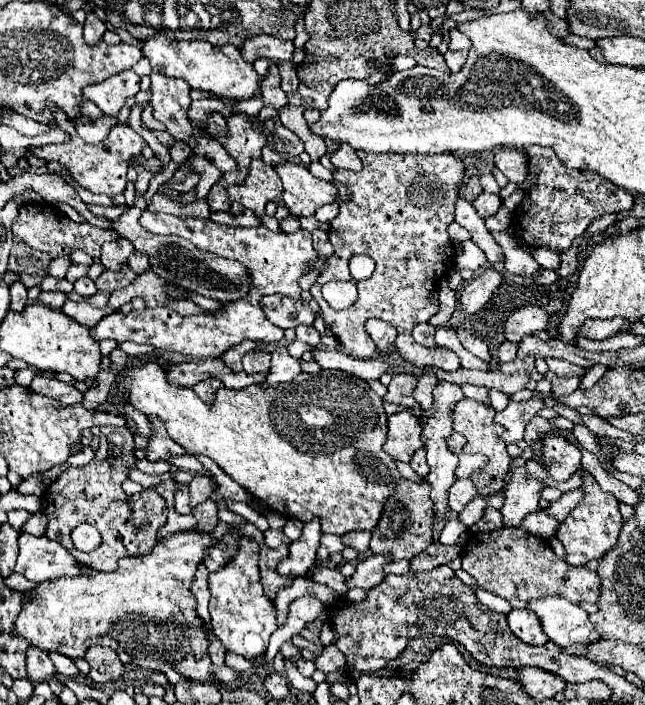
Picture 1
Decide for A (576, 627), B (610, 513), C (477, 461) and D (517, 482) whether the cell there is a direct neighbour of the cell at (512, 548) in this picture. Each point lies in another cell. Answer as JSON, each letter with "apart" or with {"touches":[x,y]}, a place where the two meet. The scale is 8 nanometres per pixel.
{"A":{"touches":[553,595]},"B":{"touches":[573,565]},"C":"apart","D":{"touches":[513,527]}}

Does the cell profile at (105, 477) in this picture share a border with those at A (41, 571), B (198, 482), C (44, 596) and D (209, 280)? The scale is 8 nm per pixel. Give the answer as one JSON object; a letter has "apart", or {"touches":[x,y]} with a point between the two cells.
{"A":{"touches":[70,552]},"B":"apart","C":{"touches":[125,557]},"D":"apart"}

